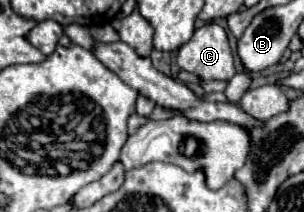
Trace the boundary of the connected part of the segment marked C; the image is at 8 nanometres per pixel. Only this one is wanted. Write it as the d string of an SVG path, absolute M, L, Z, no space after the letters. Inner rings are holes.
M216 23L196 29L192 39L178 51L178 65L182 71L194 73L204 81L228 81L236 69L226 31Z

